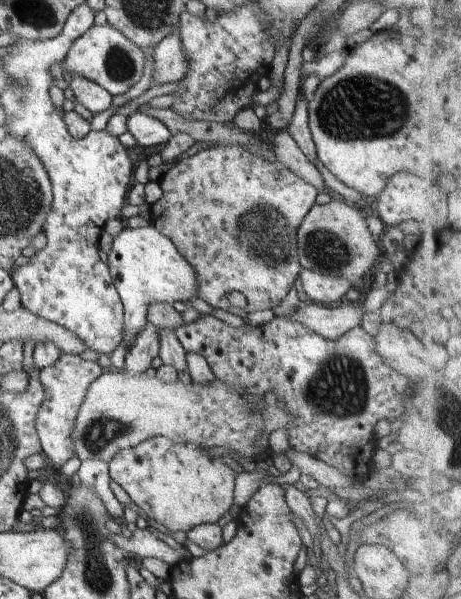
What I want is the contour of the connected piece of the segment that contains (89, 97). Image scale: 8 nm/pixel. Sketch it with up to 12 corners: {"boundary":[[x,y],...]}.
{"boundary":[[84,77],[69,79],[76,103],[93,115],[107,111],[113,96]]}

